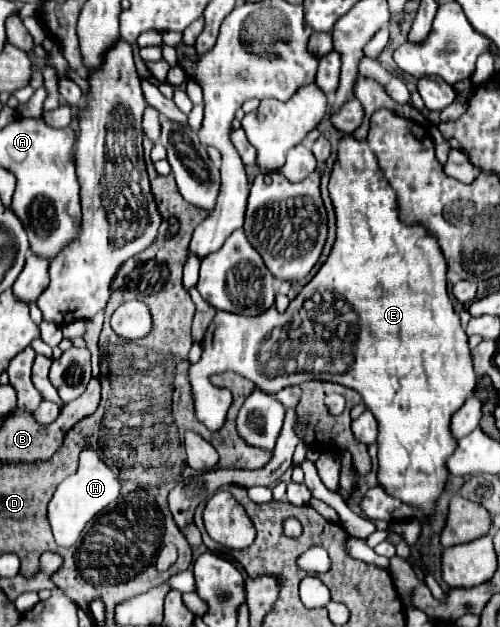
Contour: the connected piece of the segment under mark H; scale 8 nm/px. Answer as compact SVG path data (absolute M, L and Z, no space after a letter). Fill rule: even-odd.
M89 446L84 448L79 456L79 465L75 474L67 477L56 489L47 508L47 518L53 528L55 542L59 546L76 546L79 544L85 524L93 520L97 514L115 508L121 492L121 480L111 466L103 462L99 450ZM63 514L63 516L57 516Z

